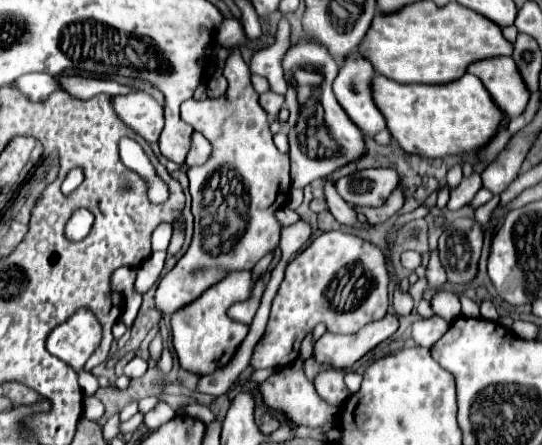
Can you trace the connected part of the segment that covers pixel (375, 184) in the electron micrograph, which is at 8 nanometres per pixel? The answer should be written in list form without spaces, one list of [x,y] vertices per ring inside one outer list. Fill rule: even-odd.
[[[365,169],[341,177],[335,187],[353,207],[379,207],[401,185],[401,175],[393,169]]]

